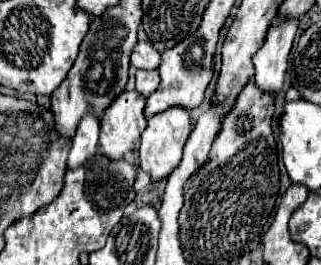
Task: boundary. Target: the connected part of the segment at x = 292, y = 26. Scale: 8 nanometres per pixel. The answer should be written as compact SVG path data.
M285 18L275 22L269 28L263 46L253 56L253 64L255 64L253 80L261 90L273 94L281 90L289 66L289 52L293 46L297 24L299 24L297 18Z

